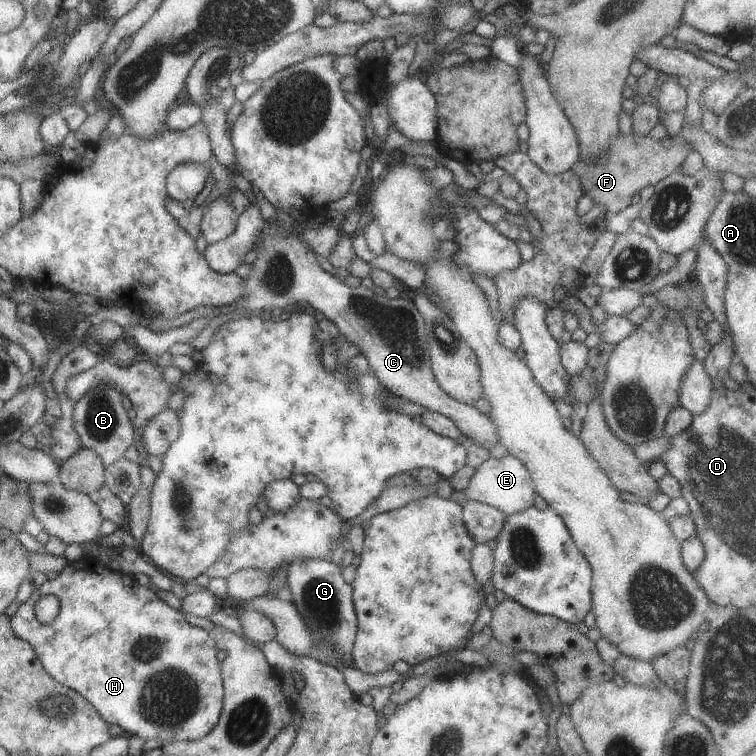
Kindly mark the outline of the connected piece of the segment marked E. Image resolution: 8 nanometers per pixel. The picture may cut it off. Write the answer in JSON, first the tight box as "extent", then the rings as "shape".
{"extent":[450,454,536,515],"shape":[[[508,454],[502,458],[489,457],[474,471],[465,488],[451,492],[450,496],[452,500],[456,500],[458,503],[462,503],[466,498],[511,515],[534,506],[536,494],[533,480],[524,463]]]}

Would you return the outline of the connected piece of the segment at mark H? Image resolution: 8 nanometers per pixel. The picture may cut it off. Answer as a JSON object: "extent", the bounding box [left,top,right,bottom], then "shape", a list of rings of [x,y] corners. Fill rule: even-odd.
{"extent":[10,555,223,744],"shape":[[[84,555],[77,561],[68,562],[57,575],[52,580],[46,580],[26,602],[19,605],[10,620],[13,633],[18,638],[25,640],[28,646],[34,649],[44,670],[60,684],[80,693],[108,724],[118,724],[118,726],[124,728],[128,736],[136,735],[144,740],[154,739],[164,744],[170,741],[195,741],[206,736],[216,726],[223,705],[223,680],[218,665],[218,658],[216,657],[218,647],[215,645],[211,632],[188,623],[182,611],[170,607],[153,590],[141,586],[136,576],[124,572],[118,574],[118,572],[110,569],[95,556],[87,557]],[[46,594],[54,594],[60,601],[58,616],[50,624],[43,624],[38,621],[34,614],[34,605],[40,600],[41,596],[46,596]]]}

